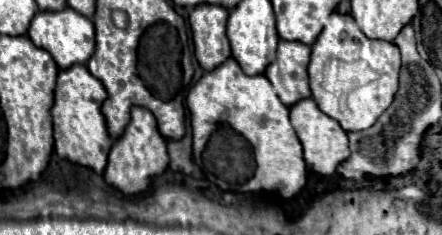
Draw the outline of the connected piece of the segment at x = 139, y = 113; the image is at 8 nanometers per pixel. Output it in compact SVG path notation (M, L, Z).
M134 106L132 108L132 120L126 126L124 134L114 142L110 154L108 154L108 166L104 172L106 184L114 186L122 194L138 194L148 190L150 180L158 174L162 174L168 168L168 152L166 152L166 140L156 128L154 114L146 108Z

